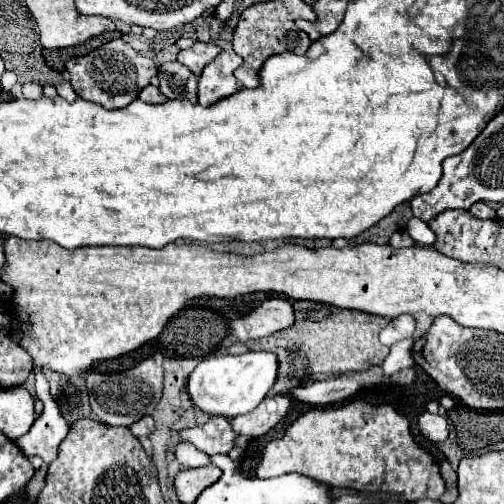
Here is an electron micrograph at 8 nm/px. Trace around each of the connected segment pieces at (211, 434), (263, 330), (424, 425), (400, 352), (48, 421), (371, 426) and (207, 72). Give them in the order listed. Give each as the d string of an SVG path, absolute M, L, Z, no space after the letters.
M212 417L208 423L204 423L200 427L184 429L184 431L180 431L180 437L184 441L190 441L192 445L196 445L200 451L204 451L208 455L228 453L238 439L236 431L232 431L230 419L226 419L226 417Z
M266 299L252 313L230 323L230 333L238 341L268 337L276 331L288 329L294 323L294 309L288 299Z
M422 413L418 417L418 427L422 431L422 435L430 441L446 441L448 437L448 421L442 415L432 415L432 413Z
M404 339L402 343L396 343L396 345L390 347L390 355L382 363L384 379L379 384L379 387L389 385L390 377L396 371L402 371L404 367L412 367L414 365L414 359L412 359L412 343L414 343L414 339Z
M34 367L36 375L36 397L44 403L40 419L30 427L30 431L22 437L18 437L14 443L24 455L38 455L44 463L52 463L54 455L58 453L58 445L68 433L68 423L60 415L58 403L50 395L48 381L40 367Z
M364 399L351 400L348 405L315 407L300 415L280 439L270 441L262 451L262 461L258 465L258 477L278 477L286 473L306 475L314 481L322 481L330 487L346 487L364 493L396 493L406 501L416 499L440 499L444 493L444 481L438 473L438 463L434 457L418 447L410 433L410 423L391 404L381 402L370 404Z
M222 51L214 61L210 61L198 79L198 103L208 107L232 93L236 93L238 81L234 69L242 65L242 57L234 51Z

